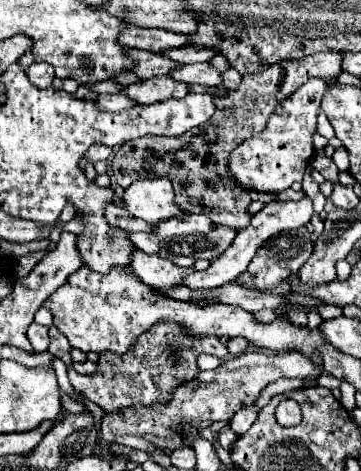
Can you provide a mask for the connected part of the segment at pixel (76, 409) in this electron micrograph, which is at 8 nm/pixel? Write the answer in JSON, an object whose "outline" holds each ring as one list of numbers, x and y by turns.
{"outline":[[60,389,60,394,62,394,62,407,66,412,73,414,84,414,86,412,87,408,83,404,72,400,62,389]]}

